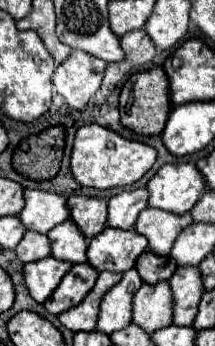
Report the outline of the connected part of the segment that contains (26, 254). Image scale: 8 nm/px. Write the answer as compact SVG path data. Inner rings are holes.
M26 231L22 241L16 245L16 255L22 263L30 263L30 261L38 261L38 259L46 259L50 255L50 241L46 235L40 233L32 233Z

